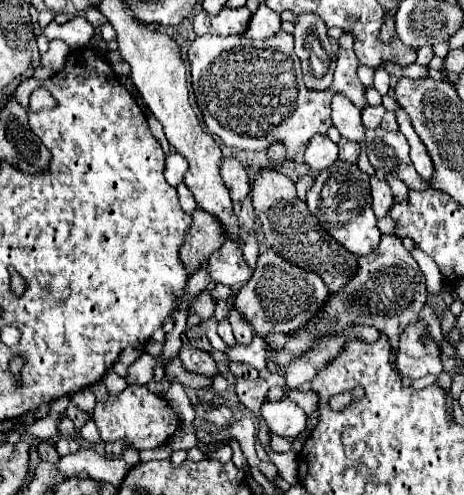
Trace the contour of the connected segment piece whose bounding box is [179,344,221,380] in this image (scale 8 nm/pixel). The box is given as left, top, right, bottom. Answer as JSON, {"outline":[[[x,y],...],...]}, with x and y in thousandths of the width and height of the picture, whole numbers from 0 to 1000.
{"outline":[[[407,695],[407,699],[390,699],[386,723],[390,723],[394,739],[399,739],[407,752],[425,752],[425,756],[433,756],[433,760],[442,760],[442,764],[455,764],[455,768],[459,768],[468,756],[476,756],[472,743],[468,743],[468,735],[463,735],[463,727],[459,727],[446,711],[438,711],[438,707],[429,707],[429,703],[416,703],[412,695]]]}

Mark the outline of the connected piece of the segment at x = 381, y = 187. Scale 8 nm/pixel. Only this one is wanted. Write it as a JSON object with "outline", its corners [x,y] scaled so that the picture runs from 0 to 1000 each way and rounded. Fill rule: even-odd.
{"outline":[[[800,360],[800,396],[804,396],[804,428],[813,440],[838,436],[843,424],[843,408],[847,408],[847,392],[838,384],[838,372],[830,364],[817,360]]]}

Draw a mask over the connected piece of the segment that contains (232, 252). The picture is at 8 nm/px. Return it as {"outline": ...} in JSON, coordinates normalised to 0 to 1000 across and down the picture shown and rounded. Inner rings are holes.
{"outline":[[[489,485],[481,501],[450,517],[450,549],[459,570],[502,578],[515,570],[532,570],[545,554],[545,541],[537,541],[537,533],[528,529],[519,493]]]}

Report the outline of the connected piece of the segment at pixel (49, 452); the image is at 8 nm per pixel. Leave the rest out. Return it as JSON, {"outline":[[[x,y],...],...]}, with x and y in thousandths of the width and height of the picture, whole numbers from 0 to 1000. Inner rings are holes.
{"outline":[[[84,893],[80,897],[80,913],[84,913],[93,933],[106,933],[106,937],[123,937],[127,933],[127,917],[119,913],[119,901],[110,893]]]}

